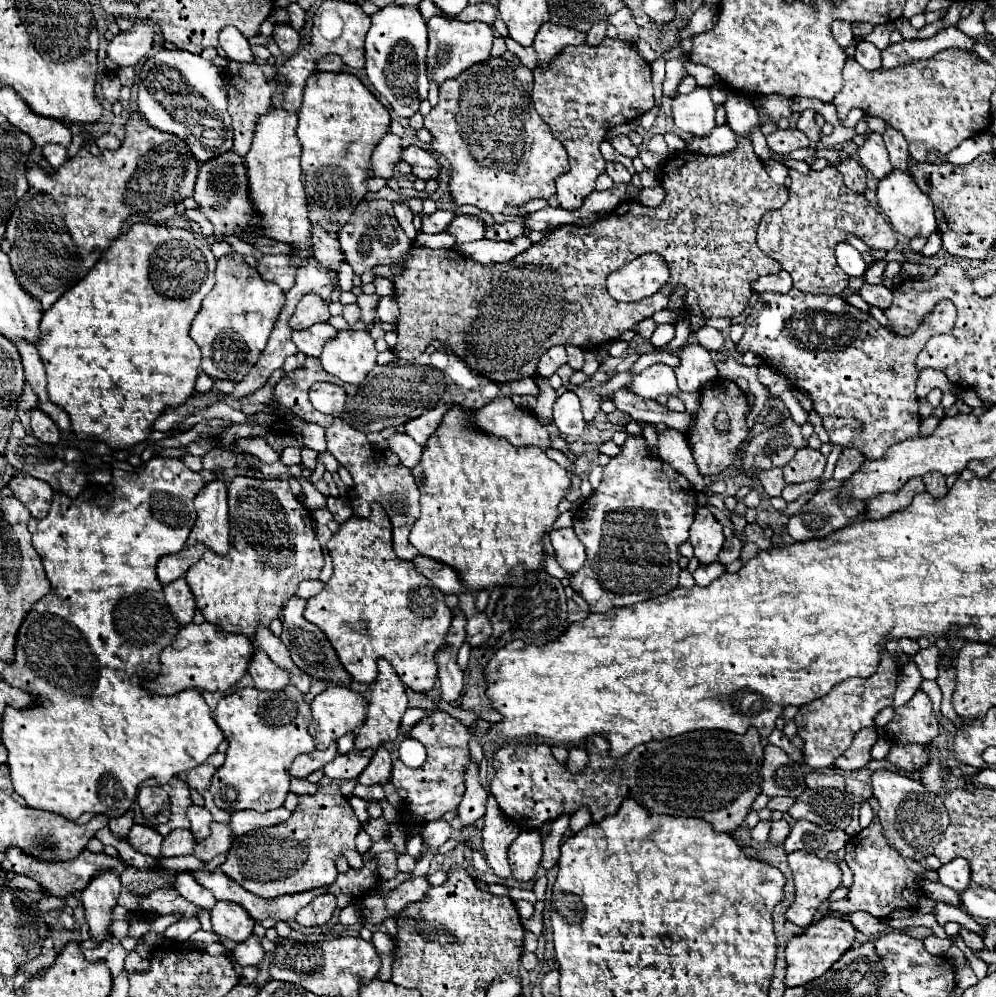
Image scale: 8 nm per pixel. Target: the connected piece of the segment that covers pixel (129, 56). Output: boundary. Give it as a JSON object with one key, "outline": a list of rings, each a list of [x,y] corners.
{"outline":[[[136,22],[130,30],[120,32],[108,42],[106,56],[116,66],[134,66],[152,48],[152,38],[154,38],[154,28],[150,24]]]}

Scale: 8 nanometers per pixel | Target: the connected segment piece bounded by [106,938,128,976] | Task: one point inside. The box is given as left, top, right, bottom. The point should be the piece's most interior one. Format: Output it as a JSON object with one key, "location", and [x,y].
{"location":[115,959]}

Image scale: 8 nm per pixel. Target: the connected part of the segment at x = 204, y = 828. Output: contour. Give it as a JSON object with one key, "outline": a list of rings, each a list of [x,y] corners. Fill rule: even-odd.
{"outline":[[[192,804],[192,806],[188,808],[188,820],[190,820],[190,824],[192,824],[192,832],[194,832],[196,840],[202,840],[202,838],[208,836],[210,824],[212,824],[212,814],[208,812],[208,808]]]}

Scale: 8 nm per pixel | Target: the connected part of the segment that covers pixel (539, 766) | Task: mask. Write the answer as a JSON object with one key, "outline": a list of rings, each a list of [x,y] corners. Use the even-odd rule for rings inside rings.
{"outline":[[[756,728],[746,734],[726,730],[686,732],[632,748],[622,758],[606,754],[596,756],[596,760],[588,758],[586,768],[578,774],[570,774],[558,764],[546,744],[506,744],[494,754],[496,774],[490,790],[520,830],[538,830],[544,822],[564,812],[572,814],[580,806],[588,806],[592,820],[600,822],[606,814],[618,812],[618,806],[630,794],[650,812],[694,816],[710,822],[716,832],[734,832],[760,794],[762,758],[764,748]]]}

